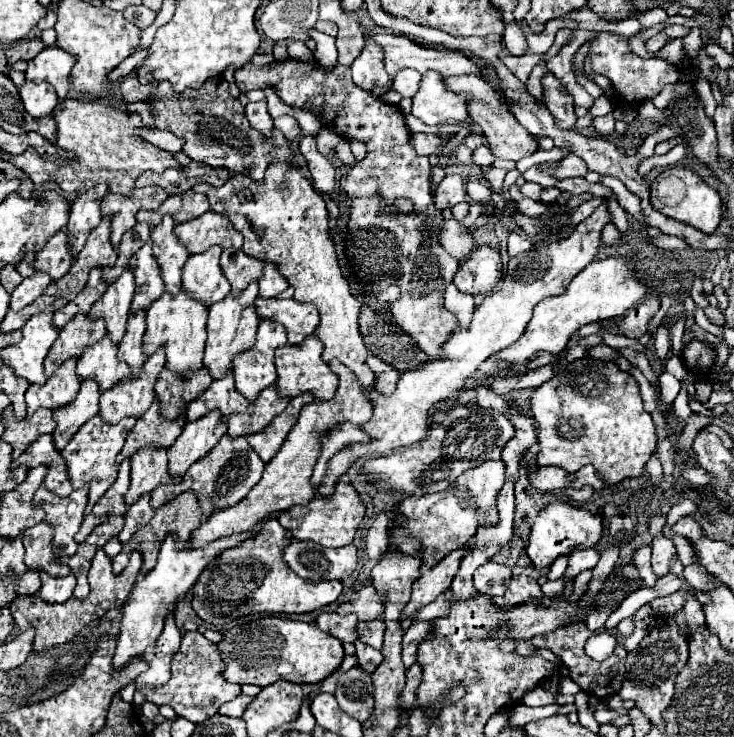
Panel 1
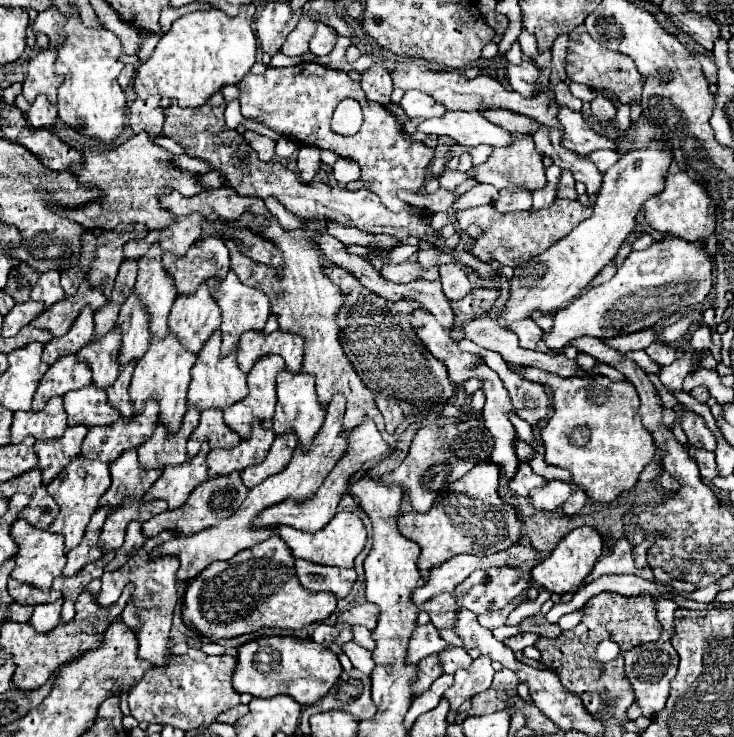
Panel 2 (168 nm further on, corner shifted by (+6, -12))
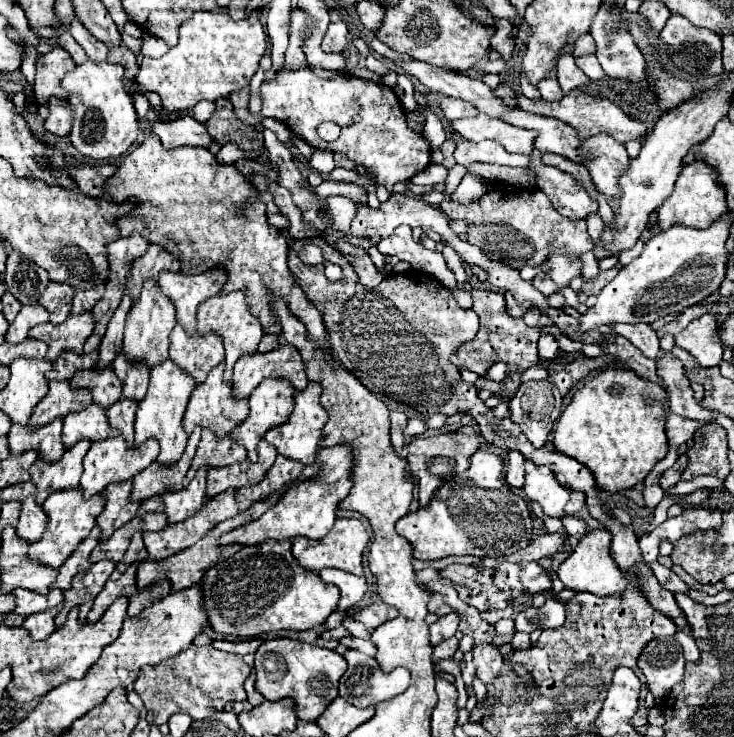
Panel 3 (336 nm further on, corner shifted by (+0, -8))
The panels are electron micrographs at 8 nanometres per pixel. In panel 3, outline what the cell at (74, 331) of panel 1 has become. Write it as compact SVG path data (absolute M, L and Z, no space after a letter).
M51 380L49 382L49 394L35 406L29 426L43 426L49 424L57 416L65 416L73 410L83 410L93 402L93 396L89 396L89 390L85 388L71 388L69 380Z

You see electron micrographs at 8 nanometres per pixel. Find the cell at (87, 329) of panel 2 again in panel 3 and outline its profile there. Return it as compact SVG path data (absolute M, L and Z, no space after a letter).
M97 350L89 354L77 356L77 352L61 352L61 356L53 362L53 370L49 370L49 380L67 380L79 368L91 368L97 364Z

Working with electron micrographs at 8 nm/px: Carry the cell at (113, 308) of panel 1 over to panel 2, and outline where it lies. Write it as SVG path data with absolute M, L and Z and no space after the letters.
M113 328L107 336L101 340L93 340L83 348L83 352L77 354L79 362L87 362L93 372L93 384L97 388L107 390L111 384L115 384L119 376L119 364L115 364L115 356L119 356L121 348L121 334Z

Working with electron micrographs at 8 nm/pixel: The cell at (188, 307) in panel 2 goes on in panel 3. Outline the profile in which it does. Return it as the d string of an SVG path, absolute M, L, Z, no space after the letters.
M177 324L171 332L171 348L169 358L181 366L185 372L193 374L195 382L201 384L211 368L215 368L223 360L223 344L219 336L201 336L195 332L189 336L181 324Z

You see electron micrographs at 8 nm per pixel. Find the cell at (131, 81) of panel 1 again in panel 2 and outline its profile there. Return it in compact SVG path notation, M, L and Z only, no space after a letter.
M149 96L147 100L135 100L129 106L129 124L135 134L145 132L149 138L161 136L163 110L159 108L159 96Z

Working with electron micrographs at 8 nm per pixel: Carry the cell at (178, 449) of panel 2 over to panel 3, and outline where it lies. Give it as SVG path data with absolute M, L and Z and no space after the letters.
M195 428L195 432L189 436L187 448L177 464L173 466L161 466L159 462L153 462L149 468L141 470L133 478L133 494L131 500L143 502L155 494L163 494L167 490L179 490L183 488L183 478L191 466L191 460L195 456L195 448L201 438L201 428Z

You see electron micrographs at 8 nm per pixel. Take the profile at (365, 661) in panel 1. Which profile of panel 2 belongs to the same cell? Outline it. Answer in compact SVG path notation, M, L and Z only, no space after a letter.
M347 642L347 644L343 644L343 652L349 656L349 660L353 662L353 666L357 670L369 674L375 668L375 662L373 662L371 652L367 648L363 648L363 646L355 644L355 642Z

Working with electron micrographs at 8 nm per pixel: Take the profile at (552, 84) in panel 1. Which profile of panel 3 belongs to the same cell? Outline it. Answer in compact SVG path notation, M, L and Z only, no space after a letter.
M597 134L581 142L581 154L587 156L583 166L589 170L597 190L607 198L617 196L617 180L631 160L625 146L613 140L611 136Z

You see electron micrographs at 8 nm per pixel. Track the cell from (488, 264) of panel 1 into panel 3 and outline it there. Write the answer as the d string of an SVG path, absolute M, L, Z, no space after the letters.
M473 290L473 312L479 314L481 320L481 328L477 332L477 336L471 342L465 342L459 346L459 350L451 356L451 360L455 362L457 368L467 368L477 372L479 376L485 376L485 368L487 364L493 362L507 362L511 376L505 382L505 388L501 394L501 398L509 398L515 394L515 390L519 388L519 376L523 370L531 368L537 362L537 338L541 334L539 328L531 328L527 326L523 320L511 318L505 310L505 296L501 292L489 292L489 290Z

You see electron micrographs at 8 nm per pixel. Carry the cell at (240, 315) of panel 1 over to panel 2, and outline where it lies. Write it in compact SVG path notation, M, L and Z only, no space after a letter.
M215 332L215 336L211 336L211 340L207 340L207 344L203 346L203 352L197 356L195 368L191 370L193 378L187 394L187 408L195 406L201 412L209 408L227 410L229 406L241 402L247 396L247 380L245 380L247 376L239 372L239 366L235 364L235 350L227 358L221 358L219 350L221 350L221 332Z

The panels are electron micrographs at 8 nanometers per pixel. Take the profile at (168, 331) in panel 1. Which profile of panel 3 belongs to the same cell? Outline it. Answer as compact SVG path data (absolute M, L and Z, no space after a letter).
M163 360L161 364L151 368L151 376L149 376L149 388L145 398L137 404L137 416L135 416L135 444L139 446L141 442L149 440L149 438L157 438L161 444L161 452L157 456L159 464L175 464L179 460L179 456L185 450L187 444L187 434L183 432L183 414L189 402L189 396L193 392L195 384L193 384L193 376L189 376L187 372L181 372L181 368L177 368L177 364L173 364L173 360Z

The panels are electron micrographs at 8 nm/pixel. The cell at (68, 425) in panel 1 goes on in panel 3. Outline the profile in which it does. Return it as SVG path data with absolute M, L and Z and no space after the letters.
M79 440L77 444L73 444L73 448L67 448L67 452L63 454L61 460L45 462L39 458L29 468L31 482L37 486L39 504L43 504L51 492L79 486L79 478L83 472L83 458L85 458L89 446L91 446L89 440Z

